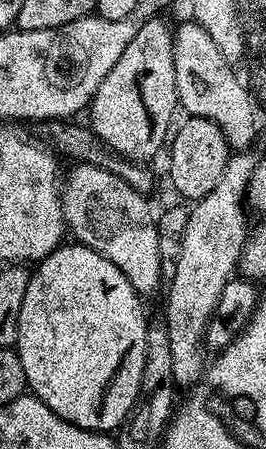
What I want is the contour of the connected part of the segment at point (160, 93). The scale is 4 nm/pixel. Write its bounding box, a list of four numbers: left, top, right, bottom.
[88,17,179,163]

